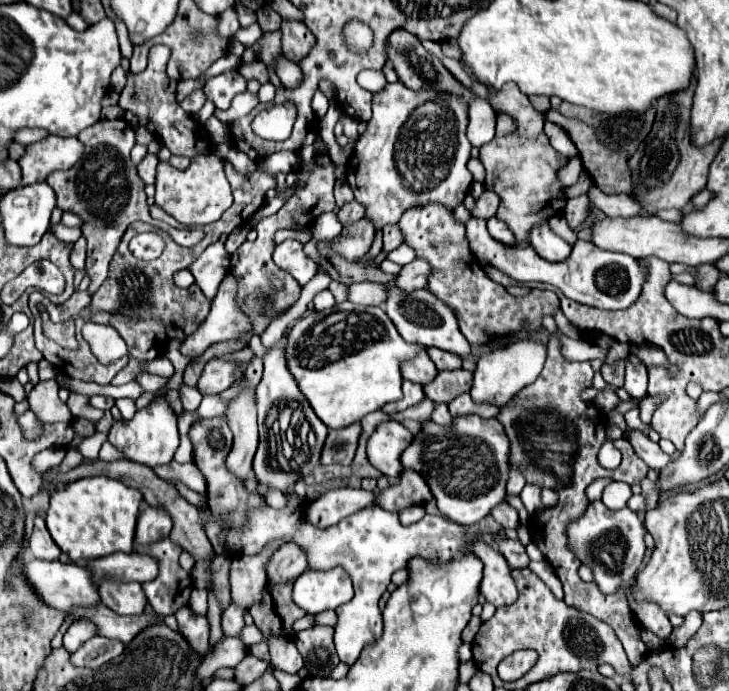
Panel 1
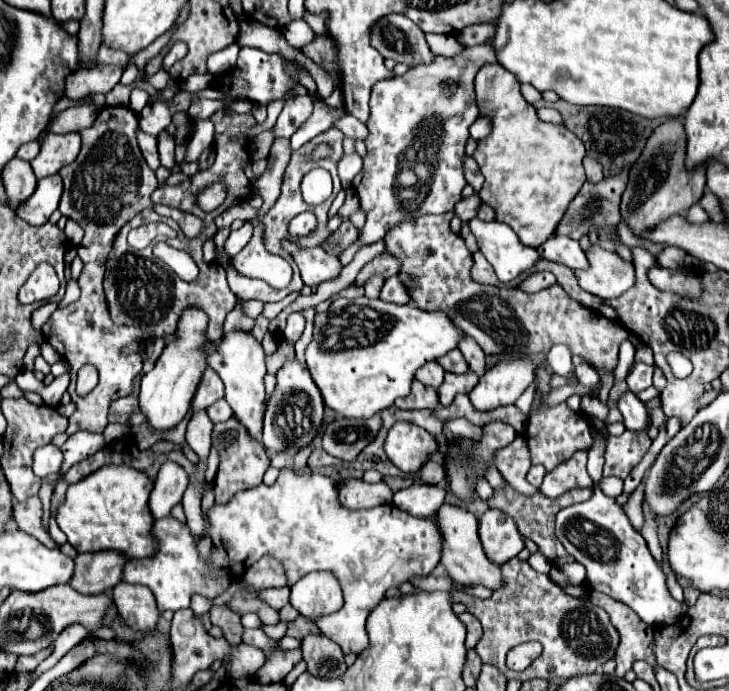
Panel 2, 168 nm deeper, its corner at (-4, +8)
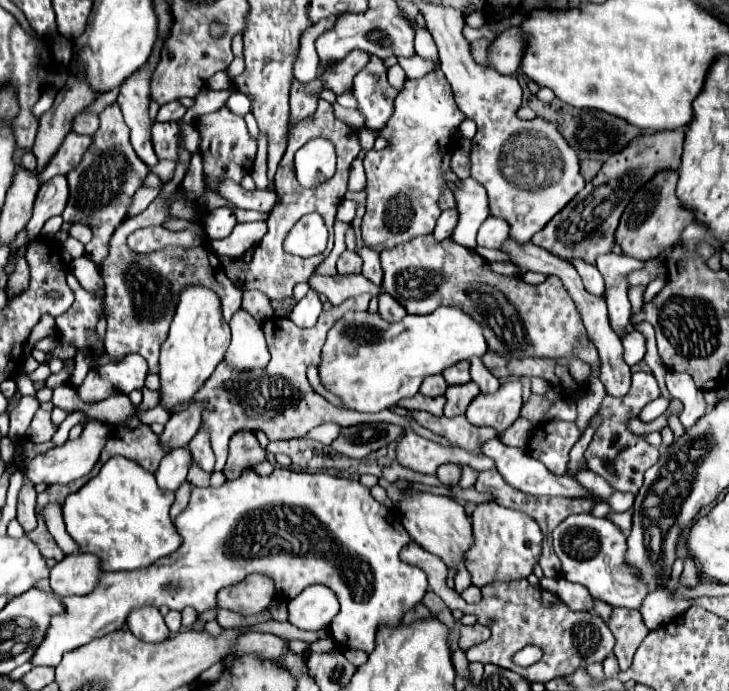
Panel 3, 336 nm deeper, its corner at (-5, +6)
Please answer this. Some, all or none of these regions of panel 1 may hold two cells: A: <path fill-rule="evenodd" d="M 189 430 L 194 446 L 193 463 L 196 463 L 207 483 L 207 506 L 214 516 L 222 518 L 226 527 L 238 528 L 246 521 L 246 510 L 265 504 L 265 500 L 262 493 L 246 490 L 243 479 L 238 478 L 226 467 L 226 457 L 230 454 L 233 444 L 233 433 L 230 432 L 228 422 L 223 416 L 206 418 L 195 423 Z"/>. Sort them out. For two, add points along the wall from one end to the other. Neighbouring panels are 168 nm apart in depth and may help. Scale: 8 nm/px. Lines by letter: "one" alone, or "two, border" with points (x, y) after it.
A: one

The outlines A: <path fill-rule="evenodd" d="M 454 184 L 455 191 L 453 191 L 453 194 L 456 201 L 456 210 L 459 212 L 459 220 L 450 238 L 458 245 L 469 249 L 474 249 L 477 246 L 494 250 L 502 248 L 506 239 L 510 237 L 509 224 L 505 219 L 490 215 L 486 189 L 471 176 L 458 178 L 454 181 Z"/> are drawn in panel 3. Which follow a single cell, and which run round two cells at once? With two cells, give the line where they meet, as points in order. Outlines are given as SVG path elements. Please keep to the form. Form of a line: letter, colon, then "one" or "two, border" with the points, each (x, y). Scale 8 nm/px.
A: two, border (490, 215), (478, 227), (475, 235), (475, 242), (478, 245)

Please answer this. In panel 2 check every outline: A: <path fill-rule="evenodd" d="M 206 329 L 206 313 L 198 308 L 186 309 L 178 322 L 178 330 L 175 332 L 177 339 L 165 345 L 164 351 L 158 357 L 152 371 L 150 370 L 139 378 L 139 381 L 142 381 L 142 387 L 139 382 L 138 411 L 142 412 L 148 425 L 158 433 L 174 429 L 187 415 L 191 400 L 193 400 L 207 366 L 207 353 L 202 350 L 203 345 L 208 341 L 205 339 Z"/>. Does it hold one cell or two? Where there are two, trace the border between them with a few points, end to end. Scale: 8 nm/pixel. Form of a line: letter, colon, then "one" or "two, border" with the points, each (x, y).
A: one

